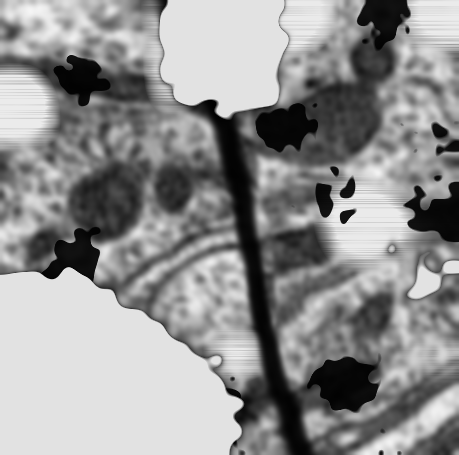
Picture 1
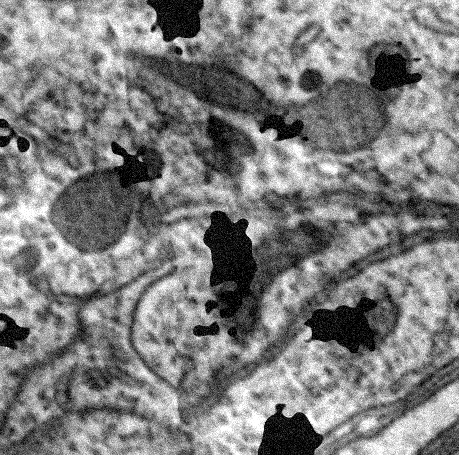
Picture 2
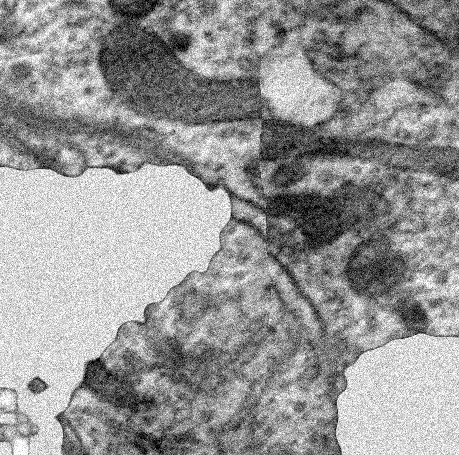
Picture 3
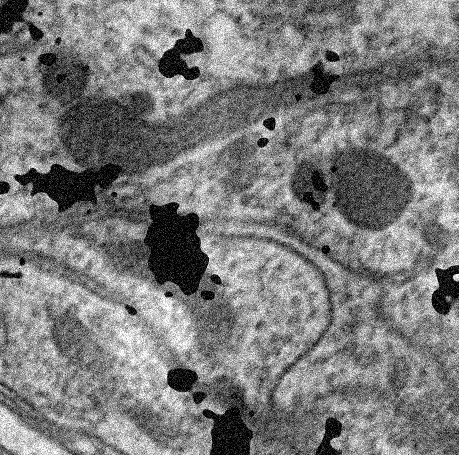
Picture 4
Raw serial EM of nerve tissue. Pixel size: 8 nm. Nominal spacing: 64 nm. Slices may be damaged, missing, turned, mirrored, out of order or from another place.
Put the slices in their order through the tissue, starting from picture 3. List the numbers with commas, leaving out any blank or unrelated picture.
3, 1, 4, 2

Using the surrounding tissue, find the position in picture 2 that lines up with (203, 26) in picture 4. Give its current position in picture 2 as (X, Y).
(250, 4)

